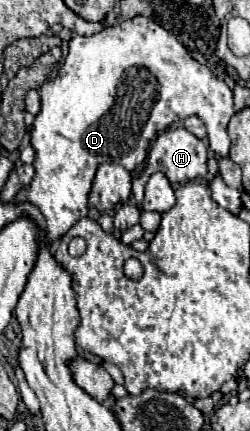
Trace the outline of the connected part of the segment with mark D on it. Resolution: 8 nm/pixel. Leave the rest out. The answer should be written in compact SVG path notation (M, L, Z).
M136 16L132 20L106 26L92 36L72 36L66 60L54 80L40 86L42 110L30 130L30 144L36 148L36 176L32 184L18 192L16 202L32 202L46 218L48 242L64 236L72 224L88 214L88 192L94 172L102 162L116 162L128 172L144 164L148 148L156 134L164 132L172 122L186 116L198 116L208 130L208 144L218 156L228 156L230 138L226 126L234 114L232 90L224 80L216 78L206 66L200 66L182 42L150 18Z

